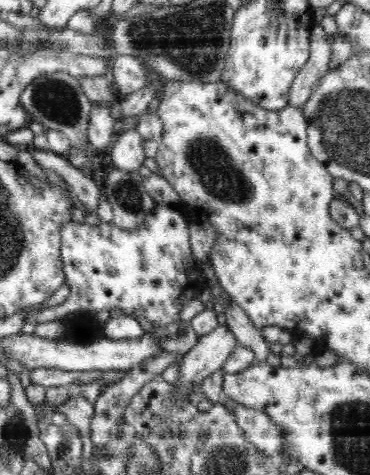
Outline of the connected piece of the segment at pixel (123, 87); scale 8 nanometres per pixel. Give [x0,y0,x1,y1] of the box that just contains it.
[109,55,146,96]

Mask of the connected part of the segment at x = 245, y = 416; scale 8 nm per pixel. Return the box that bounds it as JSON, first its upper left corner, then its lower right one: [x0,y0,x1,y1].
[220,400,283,456]

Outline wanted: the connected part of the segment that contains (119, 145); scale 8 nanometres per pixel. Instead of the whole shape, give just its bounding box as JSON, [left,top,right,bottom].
[110,130,146,172]

